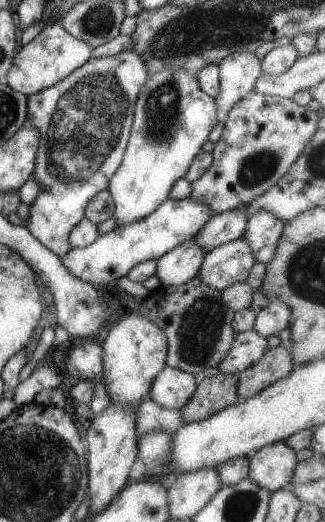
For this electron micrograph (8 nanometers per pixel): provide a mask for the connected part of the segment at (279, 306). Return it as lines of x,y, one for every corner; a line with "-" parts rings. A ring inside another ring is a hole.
270,302
258,315
254,322
254,330
266,339
278,336
291,326
291,308
285,302

